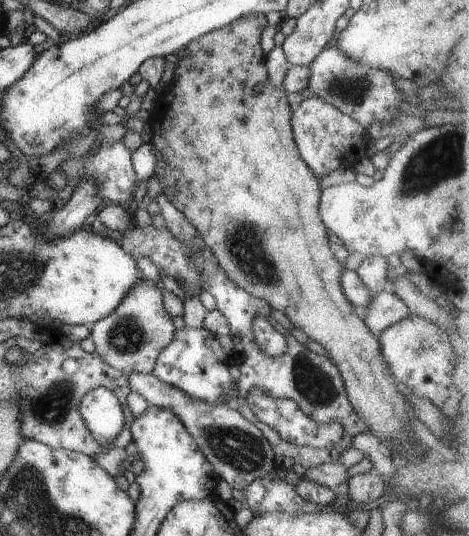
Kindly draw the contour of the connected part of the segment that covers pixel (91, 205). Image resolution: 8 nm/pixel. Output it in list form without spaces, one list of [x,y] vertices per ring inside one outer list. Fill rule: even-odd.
[[[81,180],[75,186],[65,207],[53,215],[47,231],[41,235],[52,240],[86,228],[89,223],[83,221],[89,215],[92,219],[94,211],[97,211],[97,207],[103,202],[97,191],[96,185],[92,184],[91,180]]]

